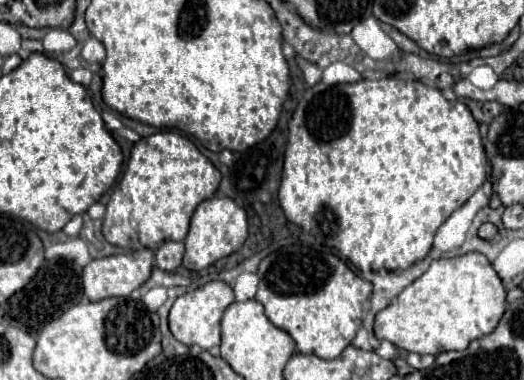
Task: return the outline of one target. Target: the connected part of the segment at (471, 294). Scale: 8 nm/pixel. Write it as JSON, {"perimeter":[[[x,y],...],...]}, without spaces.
{"perimeter":[[[465,253],[451,259],[437,259],[429,265],[429,269],[413,281],[409,287],[403,289],[403,293],[383,311],[375,317],[375,335],[379,339],[387,339],[399,349],[413,351],[413,353],[431,353],[439,355],[441,351],[463,351],[473,339],[479,339],[483,335],[489,335],[499,319],[503,317],[507,309],[507,291],[503,287],[503,281],[499,279],[497,271],[489,263],[489,259],[481,253]]]}

